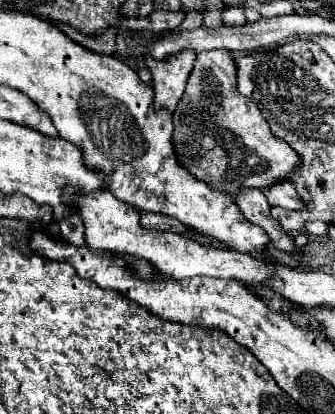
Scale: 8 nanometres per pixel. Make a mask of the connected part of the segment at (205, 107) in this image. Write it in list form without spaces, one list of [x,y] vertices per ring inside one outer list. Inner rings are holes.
[[[225,49],[201,51],[197,55],[195,67],[187,81],[187,89],[173,113],[173,121],[175,121],[177,153],[181,155],[181,163],[193,175],[205,179],[211,187],[215,185],[231,195],[235,195],[235,191],[239,191],[241,187],[261,189],[277,179],[289,179],[289,173],[299,163],[297,153],[285,141],[273,137],[259,107],[249,97],[243,97],[237,91],[237,63],[235,57]]]

